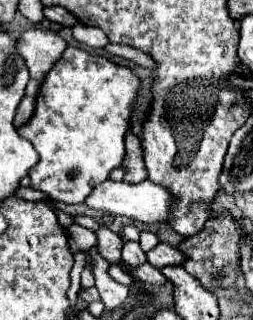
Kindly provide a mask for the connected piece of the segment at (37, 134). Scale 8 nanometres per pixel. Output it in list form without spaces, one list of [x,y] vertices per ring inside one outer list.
[[[68,46],[40,86],[34,116],[18,130],[20,136],[28,138],[40,154],[40,162],[30,170],[32,188],[48,194],[52,200],[80,204],[94,186],[108,180],[110,172],[124,160],[124,134],[132,124],[138,90],[140,78],[128,66],[114,64],[108,58],[90,54],[82,48]]]

